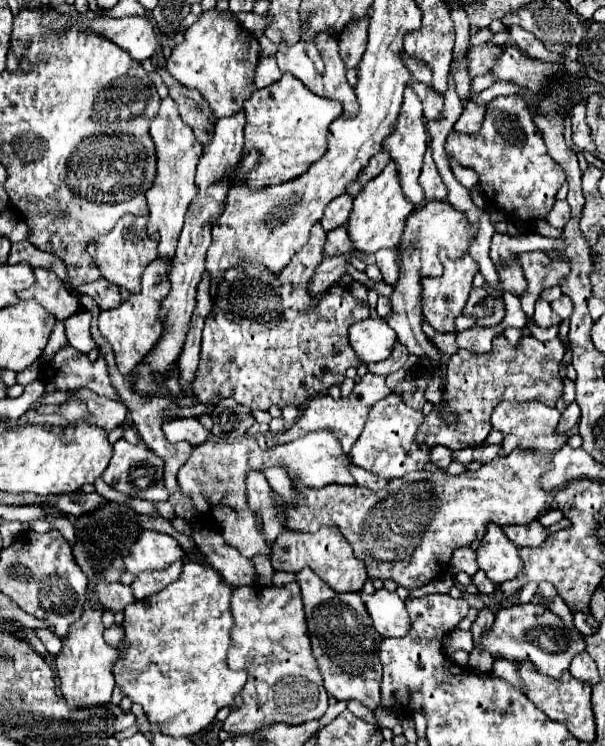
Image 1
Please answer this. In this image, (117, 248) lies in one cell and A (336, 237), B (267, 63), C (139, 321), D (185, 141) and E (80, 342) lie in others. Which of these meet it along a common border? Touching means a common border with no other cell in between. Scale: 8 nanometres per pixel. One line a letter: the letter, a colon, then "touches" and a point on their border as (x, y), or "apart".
A: apart
B: apart
C: touches (141, 276)
D: touches (152, 235)
E: apart

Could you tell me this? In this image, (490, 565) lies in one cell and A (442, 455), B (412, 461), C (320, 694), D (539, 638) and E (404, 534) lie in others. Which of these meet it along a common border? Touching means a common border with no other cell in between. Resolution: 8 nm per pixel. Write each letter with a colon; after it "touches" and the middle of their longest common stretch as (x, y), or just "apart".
A: apart
B: apart
C: apart
D: apart
E: touches (487, 528)

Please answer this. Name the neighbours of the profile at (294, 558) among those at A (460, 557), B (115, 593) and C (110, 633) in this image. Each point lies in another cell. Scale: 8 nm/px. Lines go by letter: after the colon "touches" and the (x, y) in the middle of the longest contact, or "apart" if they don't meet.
A: apart
B: apart
C: apart

